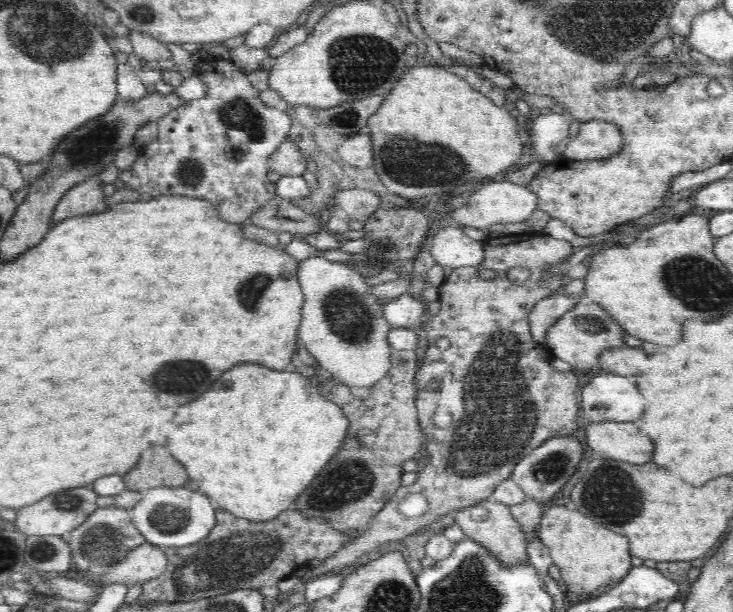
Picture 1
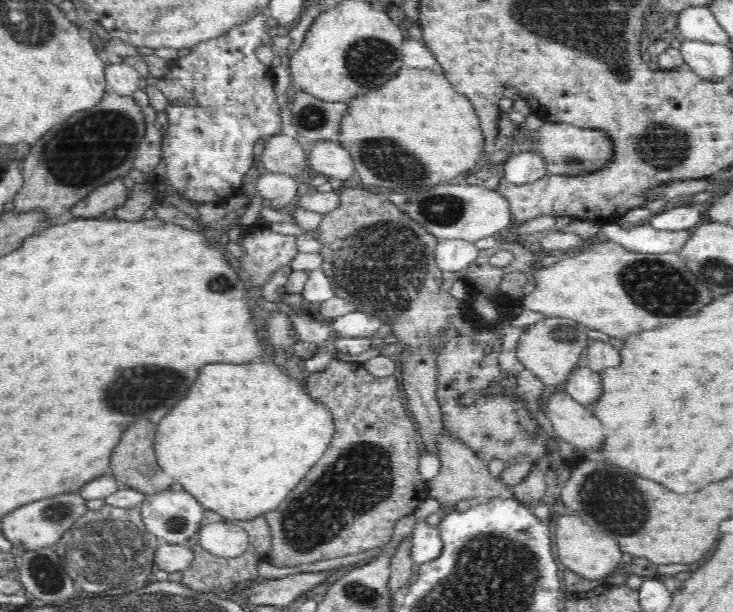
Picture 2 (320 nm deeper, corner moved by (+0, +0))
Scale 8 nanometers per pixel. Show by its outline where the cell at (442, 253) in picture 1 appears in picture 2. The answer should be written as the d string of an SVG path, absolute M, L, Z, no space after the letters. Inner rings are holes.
M441 240L435 248L434 258L441 271L461 273L479 257L479 252L474 242Z

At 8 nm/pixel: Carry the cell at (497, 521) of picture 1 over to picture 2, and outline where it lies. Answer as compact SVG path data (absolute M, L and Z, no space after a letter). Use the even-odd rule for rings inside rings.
M442 432L437 440L437 457L441 462L439 474L428 481L426 486L428 496L435 498L443 507L454 507L460 500L474 500L473 503L485 503L493 498L513 498L513 490L502 481L492 477L484 460L479 460L468 445L454 440L450 433Z

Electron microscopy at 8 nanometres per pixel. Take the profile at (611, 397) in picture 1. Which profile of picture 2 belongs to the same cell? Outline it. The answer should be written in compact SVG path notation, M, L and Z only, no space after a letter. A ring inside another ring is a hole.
M587 367L574 368L561 388L574 398L575 402L584 406L590 406L590 402L596 402L602 394L600 374Z

